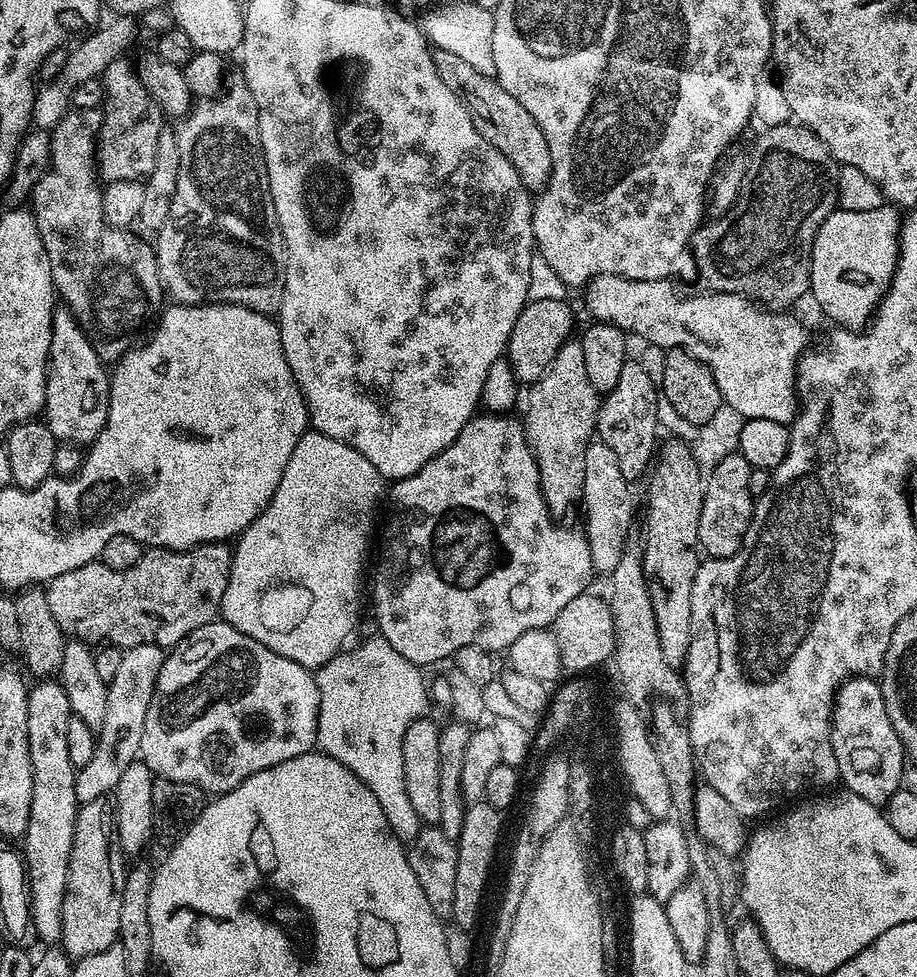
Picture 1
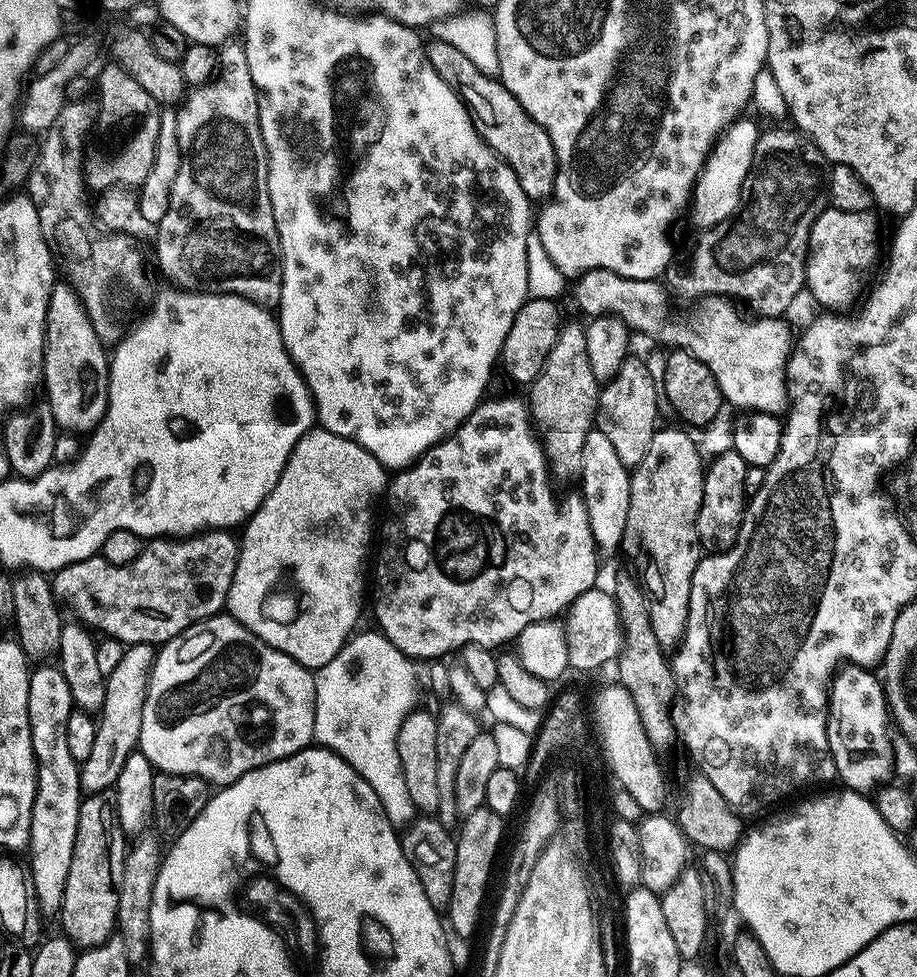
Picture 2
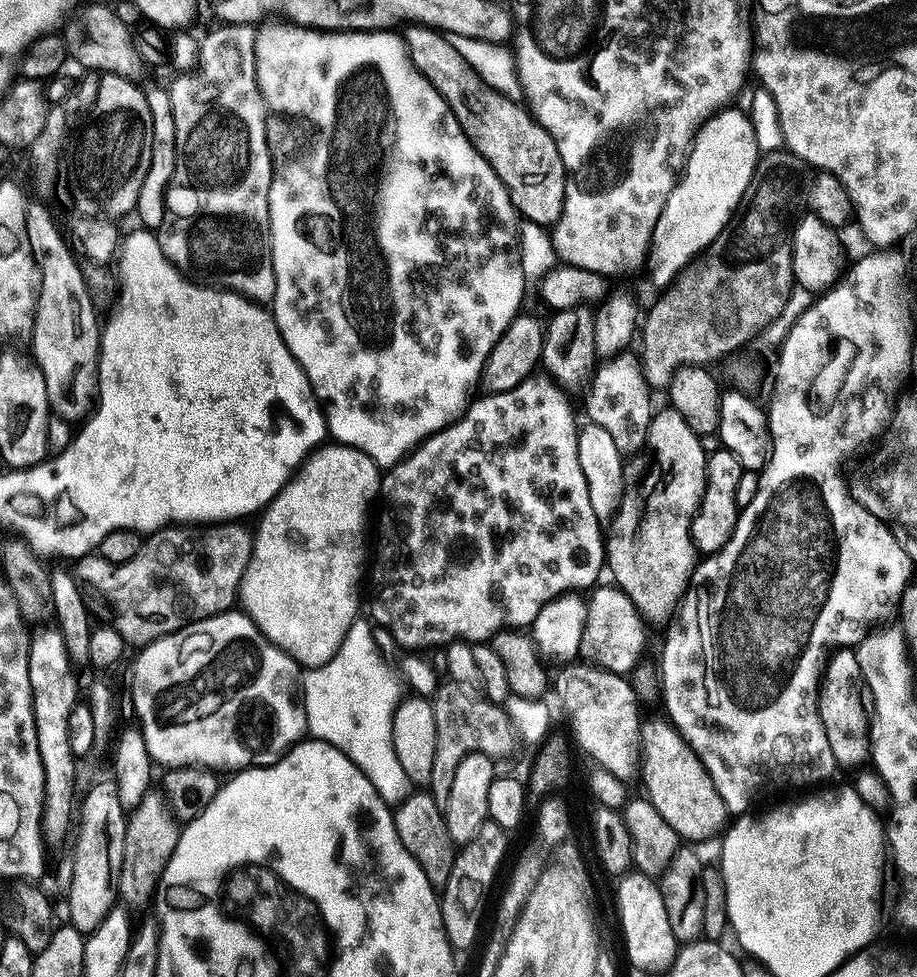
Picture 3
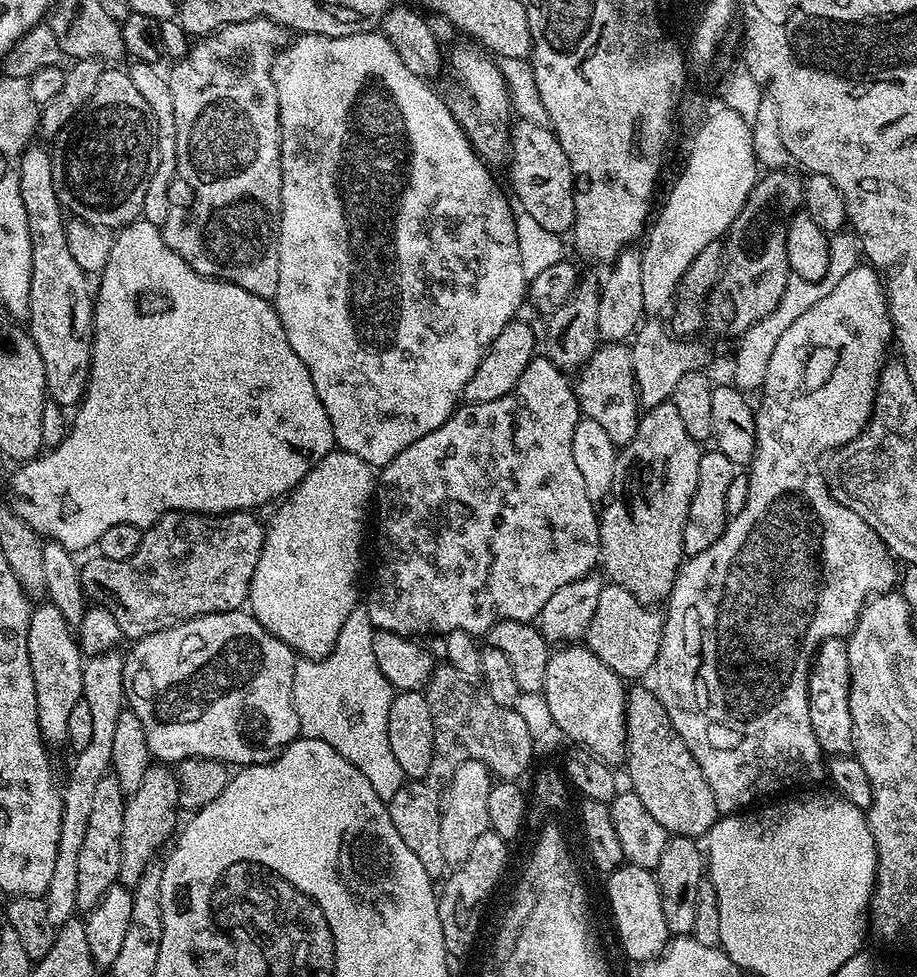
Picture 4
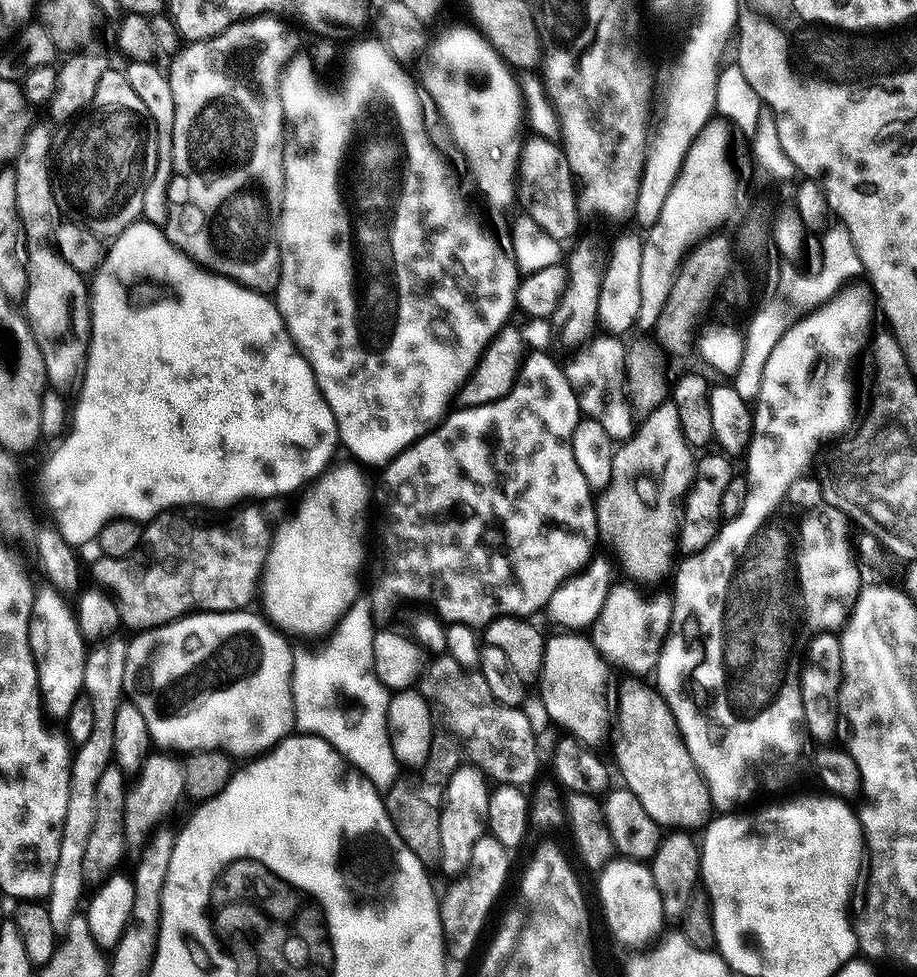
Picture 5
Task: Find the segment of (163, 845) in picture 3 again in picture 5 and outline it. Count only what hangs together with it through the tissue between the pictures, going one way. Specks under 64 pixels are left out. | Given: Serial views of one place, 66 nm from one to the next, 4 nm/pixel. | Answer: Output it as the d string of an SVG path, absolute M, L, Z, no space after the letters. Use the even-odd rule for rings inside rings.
M168 750L153 751L144 760L140 771L135 773L133 782L124 793L124 838L129 845L143 846L149 836L165 823L167 816L176 808L180 799L185 799L185 761Z

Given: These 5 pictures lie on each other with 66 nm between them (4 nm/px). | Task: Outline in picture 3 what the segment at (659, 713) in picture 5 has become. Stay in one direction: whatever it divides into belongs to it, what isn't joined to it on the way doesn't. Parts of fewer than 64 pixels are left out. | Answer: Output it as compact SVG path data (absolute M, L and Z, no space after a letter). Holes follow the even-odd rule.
M645 719L640 725L640 746L642 749L642 776L644 772L644 788L646 799L670 822L670 826L676 831L677 836L684 842L696 842L692 840L708 840L711 836L719 837L722 829L729 823L730 813L728 807L722 802L710 774L701 764L698 754L692 749L679 730L667 719L648 720Z

